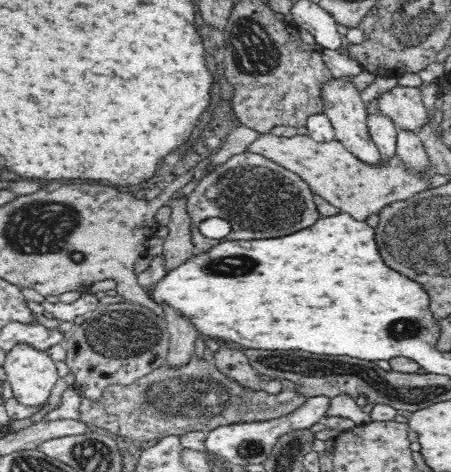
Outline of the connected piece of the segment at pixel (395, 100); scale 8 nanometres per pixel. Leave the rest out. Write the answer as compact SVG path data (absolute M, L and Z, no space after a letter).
M396 84L377 99L380 113L390 117L397 128L417 134L428 117L420 88Z

